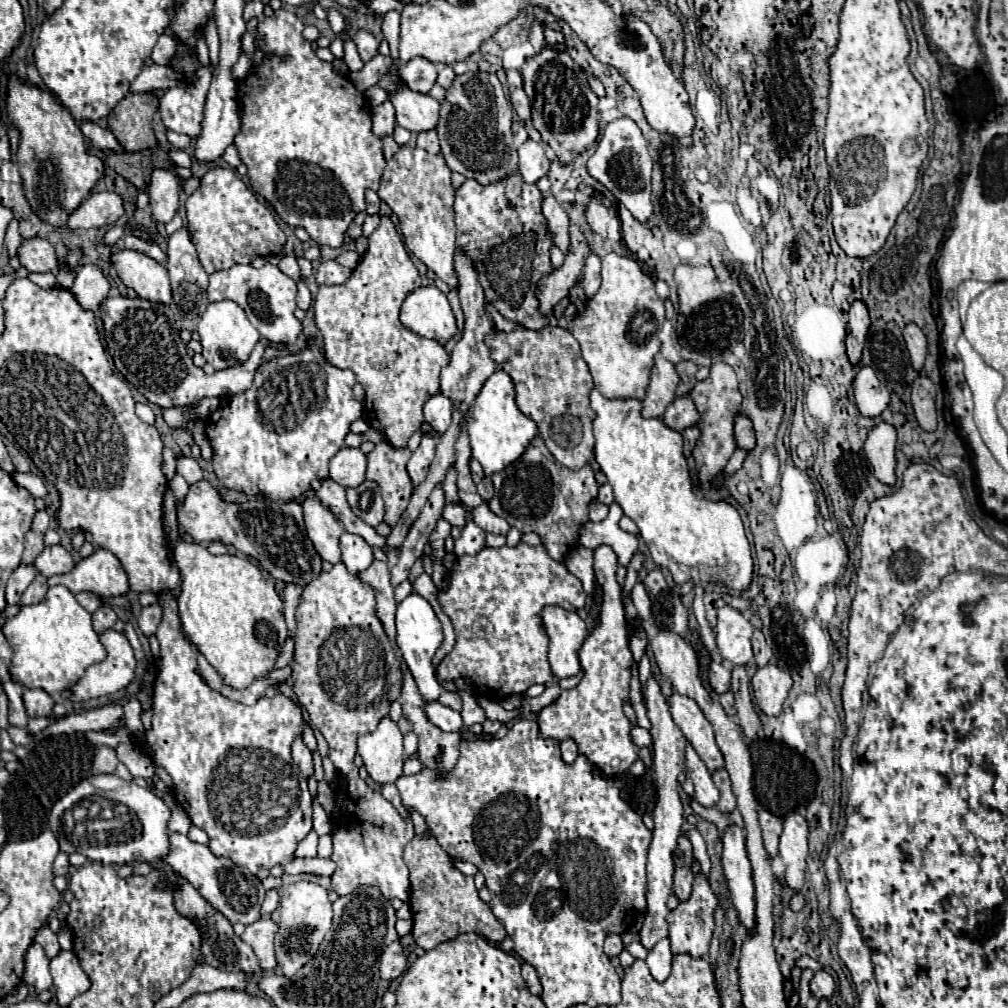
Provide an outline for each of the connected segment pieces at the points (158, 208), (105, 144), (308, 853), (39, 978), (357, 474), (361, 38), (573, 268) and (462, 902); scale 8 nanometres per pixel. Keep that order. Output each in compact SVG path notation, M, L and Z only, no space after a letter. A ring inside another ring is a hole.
M155 168L147 184L151 198L151 216L155 222L169 222L179 208L179 180L173 172Z
M81 122L81 132L83 132L83 136L85 136L85 138L89 138L89 140L91 140L91 144L93 144L93 146L97 146L97 148L101 148L101 150L115 150L115 152L123 152L123 148L117 144L115 136L113 136L109 130L105 130L105 128L97 126L95 122Z
M311 830L305 836L305 840L299 842L299 846L295 850L295 858L315 858L315 854L317 854L317 840L319 840L317 834Z
M33 942L33 946L27 950L25 956L25 978L27 984L33 984L35 990L43 992L53 986L51 974L49 974L49 958L45 956L43 948Z
M341 448L329 460L329 478L343 488L355 488L365 480L367 456L359 448Z
M359 30L357 34L351 36L351 40L355 42L357 52L359 52L359 56L361 56L363 62L369 62L369 60L377 54L379 42L375 40L375 36L373 36L371 32L367 32L367 30Z
M575 224L569 226L569 236L571 236L571 246L569 246L569 254L565 254L565 264L559 266L559 268L555 268L545 278L541 278L541 282L537 282L539 310L545 316L551 314L553 306L563 296L567 296L569 288L581 278L587 242L585 242L581 230Z
M423 834L415 836L407 846L405 846L405 864L409 868L409 882L411 882L411 912L413 912L413 938L417 946L423 950L431 950L443 942L449 942L457 938L459 934L469 934L475 932L489 942L503 942L507 936L505 928L497 922L493 916L489 904L485 904L473 884L471 876L461 874L451 856L441 850L437 844L435 836Z

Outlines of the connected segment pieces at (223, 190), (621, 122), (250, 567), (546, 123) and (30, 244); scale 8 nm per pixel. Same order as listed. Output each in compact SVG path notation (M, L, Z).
M211 168L201 178L201 186L187 198L185 208L189 236L207 274L235 264L251 264L259 256L281 254L285 246L285 234L273 214L257 202L255 194L229 168Z
M619 118L607 124L597 140L597 150L587 162L587 172L601 182L613 196L637 218L639 222L647 222L653 216L651 204L651 156L647 152L647 140L631 118Z
M182 536L175 546L173 562L181 574L181 594L177 600L183 634L191 640L193 646L197 646L197 650L223 676L223 680L233 688L247 688L255 678L261 678L269 670L273 670L273 662L277 658L277 644L283 644L287 636L283 602L275 592L273 580L267 578L247 558L239 558L233 554L213 556L205 546L187 544Z
M543 48L539 54L527 58L523 68L521 68L523 90L527 92L527 96L531 100L533 126L539 130L543 142L547 142L555 150L555 154L557 154L561 164L569 164L575 156L585 152L585 148L599 134L599 126L597 126L597 96L591 92L591 88L587 84L587 78L585 78L585 84L577 84L573 68L575 68L575 62L567 54L567 50L559 52L559 50L553 50L553 48Z
M43 238L25 240L19 246L19 262L29 272L57 272L59 268L53 246Z

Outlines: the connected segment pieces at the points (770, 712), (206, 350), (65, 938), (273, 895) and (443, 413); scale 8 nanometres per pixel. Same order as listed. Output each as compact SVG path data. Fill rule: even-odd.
M775 664L759 668L753 676L753 696L757 708L767 716L777 716L783 710L783 702L791 684L791 676L779 670Z
M221 300L221 302L211 302L205 310L205 314L199 318L199 336L201 336L201 346L203 346L203 358L215 368L223 370L229 366L237 366L245 362L253 350L253 346L259 342L259 332L257 328L249 322L245 316L245 310L235 304L233 300Z
M65 921L61 922L60 924L60 931L57 934L59 944L61 946L61 949L63 950L72 950L73 948L73 938L72 933L70 930L67 930Z
M269 890L267 896L265 896L265 902L263 902L263 906L261 906L261 914L263 914L263 916L273 914L273 910L277 908L277 904L279 904L279 900L277 900L277 890Z
M435 394L425 402L423 412L425 412L425 422L429 422L439 436L445 434L445 430L451 424L451 412L453 412L451 400L445 398L443 394Z

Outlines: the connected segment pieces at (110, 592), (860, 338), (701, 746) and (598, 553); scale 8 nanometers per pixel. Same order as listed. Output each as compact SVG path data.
M97 548L91 556L77 562L71 572L49 576L49 586L55 584L63 584L75 594L87 590L103 598L121 596L129 592L127 574L121 562L105 548Z
M857 300L849 308L849 324L847 324L847 356L853 366L861 362L861 348L867 332L869 332L867 306Z
M677 692L665 698L669 702L669 712L673 714L673 722L679 726L687 742L695 748L695 752L701 756L705 766L713 772L717 768L723 768L723 754L715 744L713 728L705 720L701 708L695 700L689 700Z
M599 546L593 550L593 568L595 568L595 578L597 584L603 588L603 604L601 604L601 614L597 626L589 632L585 638L581 650L579 650L579 662L583 668L583 678L581 682L571 688L571 690L561 690L559 698L545 706L541 712L537 712L537 724L539 724L539 734L541 738L553 738L557 742L563 742L565 738L573 738L579 754L589 758L591 764L595 764L605 776L619 776L621 768L627 770L635 760L637 760L637 744L631 738L631 722L627 720L623 706L629 702L629 682L631 682L631 668L633 668L633 654L629 650L629 638L627 638L627 620L625 620L625 608L621 602L621 588L615 580L615 570L617 570L617 560L615 552L609 546Z

